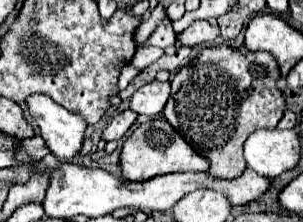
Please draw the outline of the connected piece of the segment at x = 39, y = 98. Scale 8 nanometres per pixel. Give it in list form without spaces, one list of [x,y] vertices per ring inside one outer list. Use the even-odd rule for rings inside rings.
[[[42,94],[30,96],[26,104],[40,128],[40,136],[44,136],[48,150],[60,160],[74,160],[80,154],[86,138],[86,120]]]

